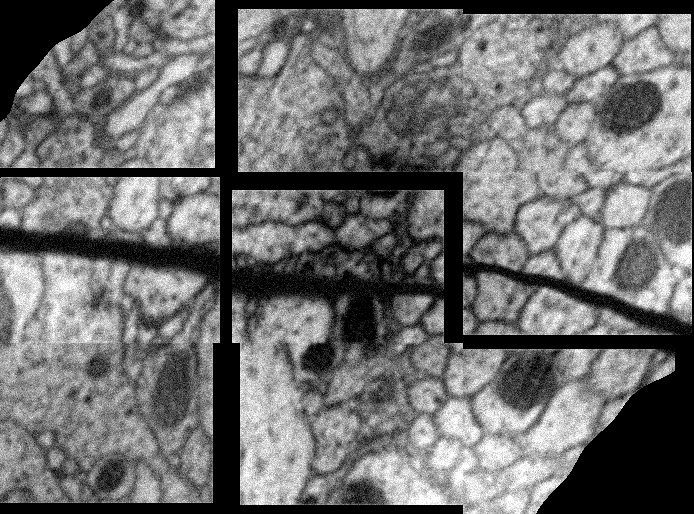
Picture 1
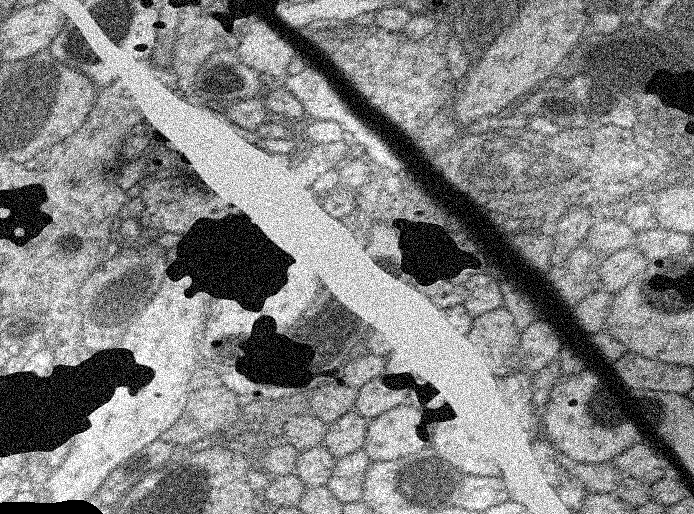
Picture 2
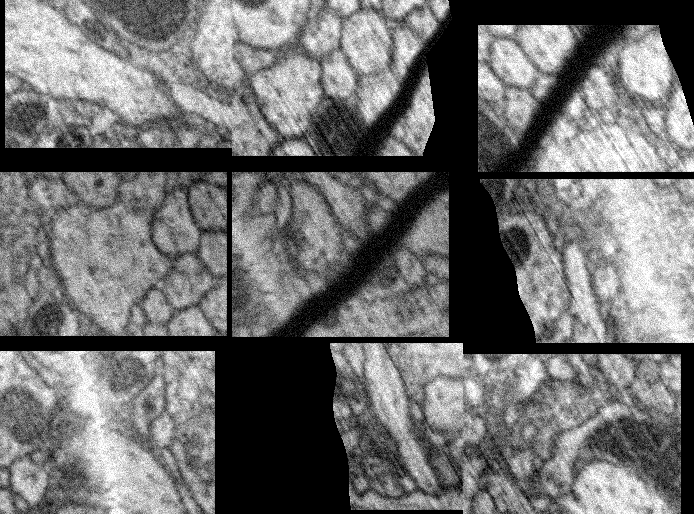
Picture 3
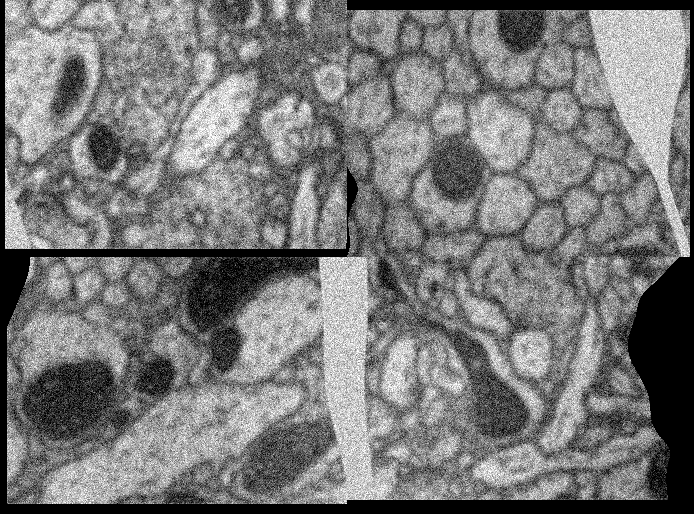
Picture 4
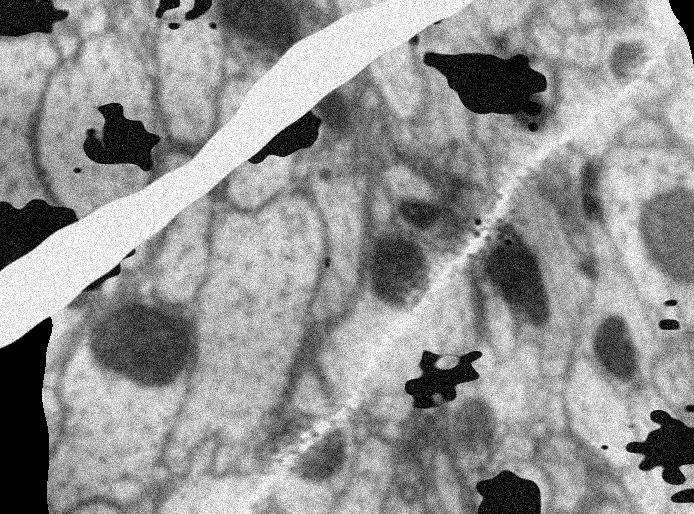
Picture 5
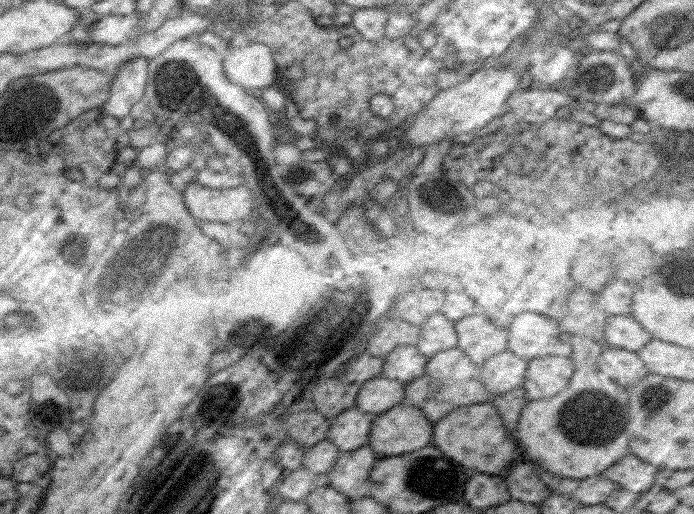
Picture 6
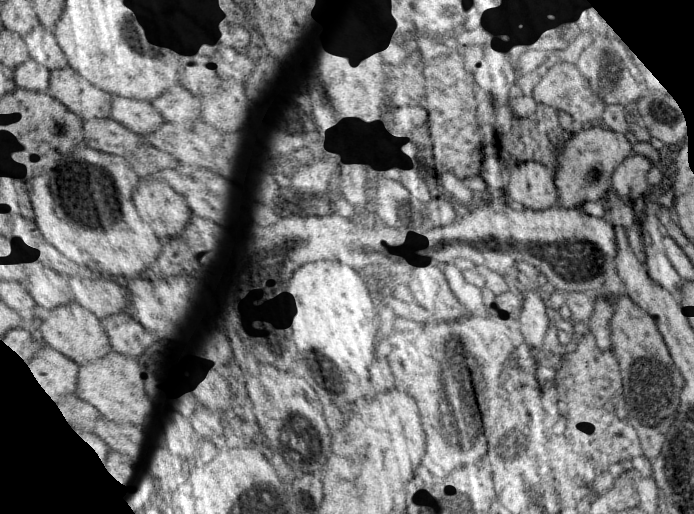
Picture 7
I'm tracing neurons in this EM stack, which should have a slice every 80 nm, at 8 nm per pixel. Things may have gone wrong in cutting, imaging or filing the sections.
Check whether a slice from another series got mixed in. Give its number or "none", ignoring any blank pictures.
5

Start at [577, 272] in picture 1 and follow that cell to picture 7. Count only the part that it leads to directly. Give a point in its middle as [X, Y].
[160, 207]

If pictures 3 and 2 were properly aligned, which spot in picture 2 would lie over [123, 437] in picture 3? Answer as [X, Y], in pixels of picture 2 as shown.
[539, 80]

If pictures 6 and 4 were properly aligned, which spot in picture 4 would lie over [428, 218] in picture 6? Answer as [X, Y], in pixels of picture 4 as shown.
[82, 160]

